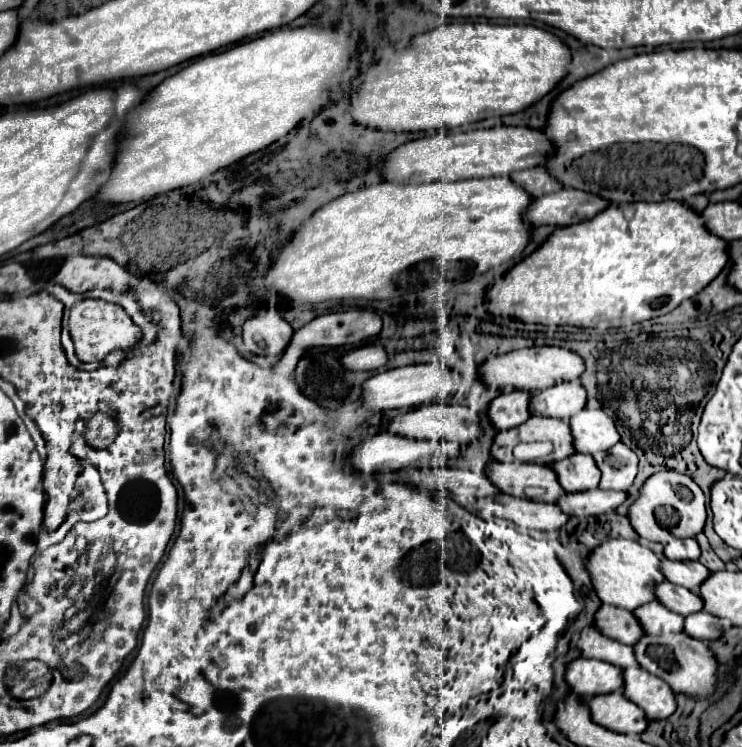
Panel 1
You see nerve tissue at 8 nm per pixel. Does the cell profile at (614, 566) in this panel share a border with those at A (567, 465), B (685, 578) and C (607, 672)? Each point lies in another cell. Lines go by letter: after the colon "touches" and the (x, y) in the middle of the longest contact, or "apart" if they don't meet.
A: apart
B: touches (661, 569)
C: apart

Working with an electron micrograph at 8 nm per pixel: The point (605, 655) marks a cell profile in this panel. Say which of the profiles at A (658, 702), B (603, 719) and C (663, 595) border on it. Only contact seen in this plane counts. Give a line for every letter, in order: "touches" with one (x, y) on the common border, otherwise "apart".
A: touches (632, 668)
B: apart
C: apart

